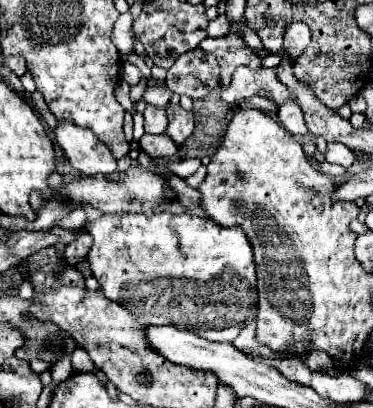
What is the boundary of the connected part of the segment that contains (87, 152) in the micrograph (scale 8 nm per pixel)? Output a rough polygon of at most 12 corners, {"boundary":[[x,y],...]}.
{"boundary":[[73,122],[53,128],[65,160],[81,174],[117,172],[113,154]]}

